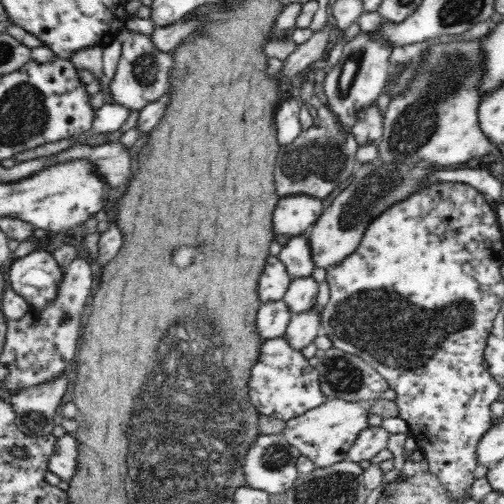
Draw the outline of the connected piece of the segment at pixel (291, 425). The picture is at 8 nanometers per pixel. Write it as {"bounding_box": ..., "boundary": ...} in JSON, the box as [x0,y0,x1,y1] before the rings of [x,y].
{"bounding_box":[282,398,370,468],"boundary":[[[341,398],[329,399],[320,406],[286,421],[282,435],[295,446],[302,455],[309,458],[315,468],[326,468],[342,462],[348,457],[356,438],[362,430],[370,427],[370,408],[365,408],[358,401],[348,402]]]}

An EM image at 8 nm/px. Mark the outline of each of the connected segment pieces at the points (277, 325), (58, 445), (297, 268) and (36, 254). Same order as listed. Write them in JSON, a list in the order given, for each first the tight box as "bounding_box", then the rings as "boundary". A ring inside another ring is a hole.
[{"bounding_box":[255,300,291,346],"boundary":[[[283,300],[261,304],[255,316],[255,328],[259,336],[259,346],[264,342],[285,335],[291,314]]]},{"bounding_box":[47,433,79,482],"boundary":[[[66,433],[55,442],[55,449],[48,459],[47,470],[61,480],[70,482],[78,472],[79,443],[74,435]]]},{"bounding_box":[277,234,314,279],"boundary":[[[304,234],[283,242],[283,248],[277,257],[282,264],[285,264],[286,272],[292,279],[308,278],[311,276],[314,265],[308,238]]]},{"bounding_box":[9,251,64,309],"boundary":[[[34,251],[11,264],[9,271],[11,289],[25,298],[32,309],[34,307],[42,308],[46,306],[46,303],[53,301],[56,296],[63,272],[64,269],[58,266],[51,254],[45,251]]]}]

